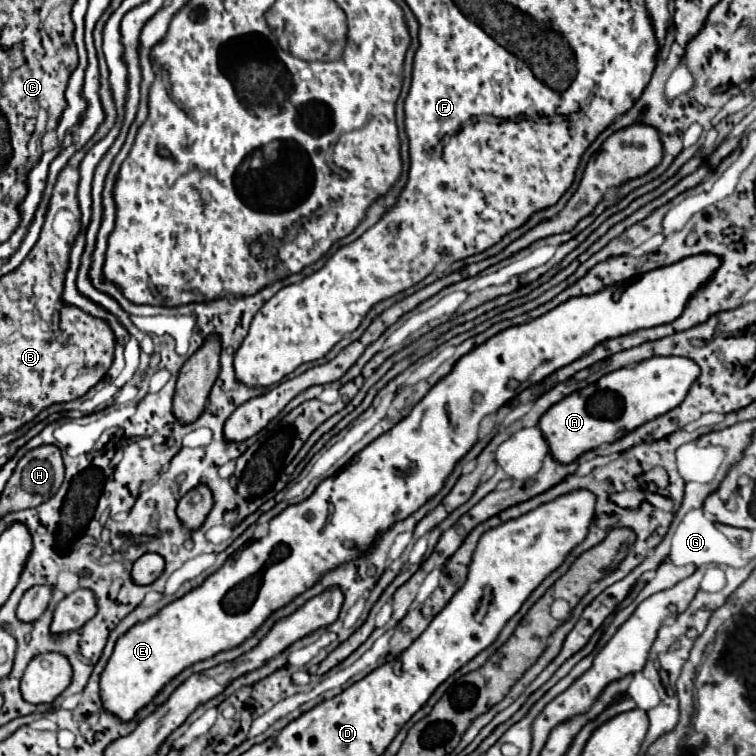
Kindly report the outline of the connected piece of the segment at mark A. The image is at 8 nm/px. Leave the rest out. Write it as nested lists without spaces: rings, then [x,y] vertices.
[[[651,357],[635,367],[607,373],[597,383],[567,395],[541,417],[539,429],[543,431],[555,461],[571,463],[579,455],[597,449],[603,443],[613,443],[639,425],[677,407],[697,377],[699,367],[687,357]]]

